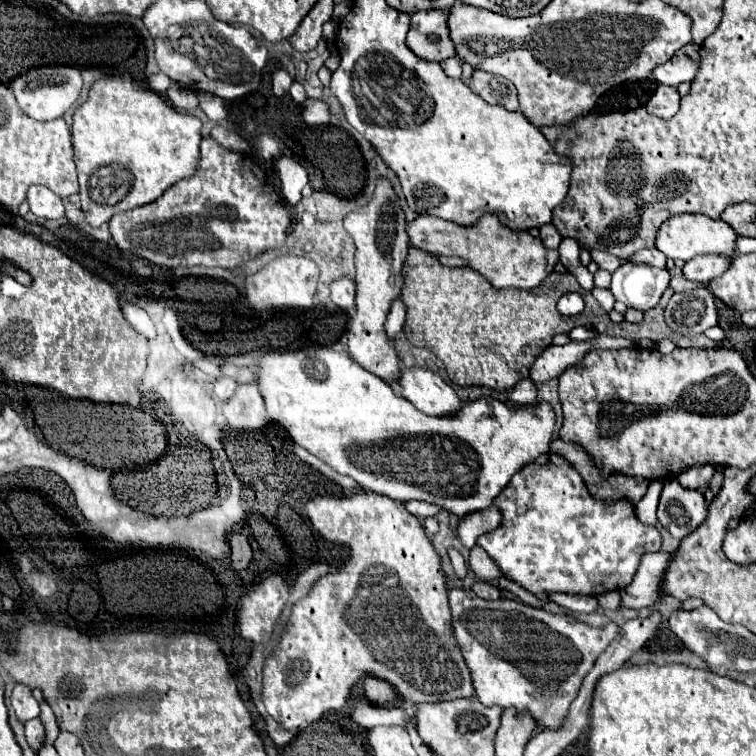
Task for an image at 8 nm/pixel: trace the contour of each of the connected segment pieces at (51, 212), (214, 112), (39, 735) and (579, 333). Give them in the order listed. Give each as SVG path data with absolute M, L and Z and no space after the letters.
M42 185L30 187L26 199L30 203L30 211L38 217L44 217L44 219L62 219L64 217L62 199Z
M196 93L198 95L198 99L200 99L200 107L202 107L202 111L212 119L212 121L216 121L216 123L220 123L220 121L224 121L224 119L228 119L228 111L226 111L226 105L224 105L224 101L220 99L220 97L214 97L214 95L210 95L210 93Z
M40 719L26 721L24 727L26 727L26 741L28 741L28 745L30 745L34 751L40 751L42 745L44 745L44 737L46 737L46 729L44 729L42 721L40 721Z
M580 326L576 327L568 333L568 336L573 341L587 341L593 339L597 332L589 327Z

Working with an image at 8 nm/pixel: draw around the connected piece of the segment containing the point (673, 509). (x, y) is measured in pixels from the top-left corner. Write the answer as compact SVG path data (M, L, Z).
M676 479L664 483L658 505L658 521L674 539L682 539L696 531L706 515L708 503L700 491L684 489Z

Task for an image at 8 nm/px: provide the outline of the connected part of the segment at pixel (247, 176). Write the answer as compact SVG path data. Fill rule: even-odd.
M212 137L202 139L200 161L192 177L172 185L156 201L138 209L116 213L108 221L110 235L116 241L118 249L144 257L154 265L167 269L203 266L224 269L230 273L236 271L242 275L253 275L261 266L277 257L274 250L284 245L290 223L290 207L282 203L280 195L268 183L264 171L250 159L250 155L230 151L216 143Z

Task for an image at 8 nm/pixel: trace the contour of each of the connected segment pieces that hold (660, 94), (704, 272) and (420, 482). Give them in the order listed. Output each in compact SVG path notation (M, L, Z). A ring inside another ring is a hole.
M660 85L656 89L656 93L650 97L648 105L646 105L648 113L660 117L660 119L670 119L678 113L680 109L680 95L678 95L678 89L676 87L666 87L666 85Z
M698 255L684 265L684 275L690 281L712 281L724 273L724 269L730 267L730 257L728 255Z
M330 347L262 351L256 369L256 385L266 401L268 415L290 433L294 443L326 461L338 473L348 475L358 485L394 501L420 499L436 503L460 519L474 511L488 509L514 473L538 459L542 453L548 453L554 431L554 411L546 403L512 409L514 405L480 397L462 405L458 419L428 417L404 397L396 395L386 381L378 379L364 367L358 367L358 363L354 363L344 351L334 351ZM320 425L330 427L330 441L320 439ZM342 447L350 451L344 453ZM422 467L426 467L426 479L418 479L418 471L422 471Z

